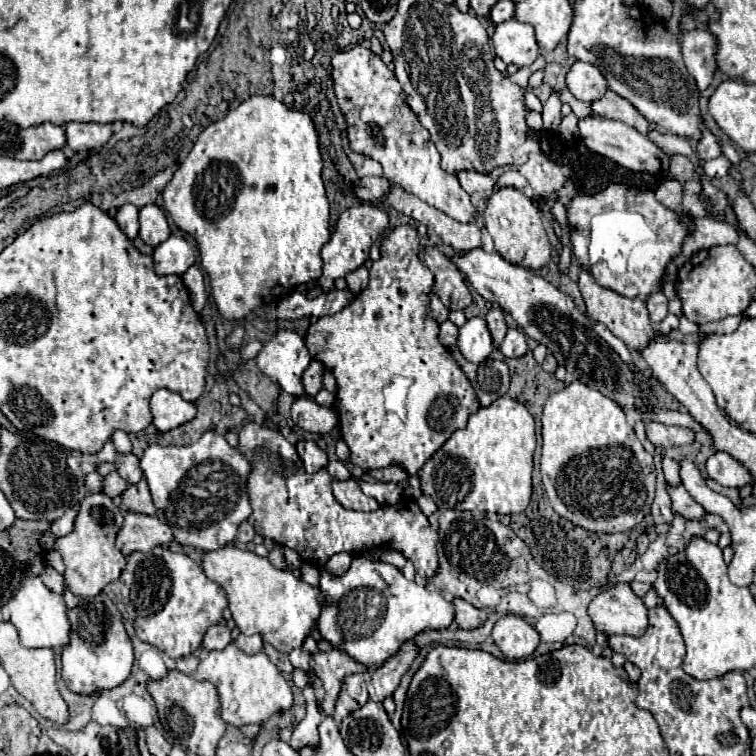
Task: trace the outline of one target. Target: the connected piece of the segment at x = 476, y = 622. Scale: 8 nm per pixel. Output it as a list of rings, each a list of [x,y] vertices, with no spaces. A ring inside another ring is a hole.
[[[455,598],[453,604],[455,604],[455,622],[459,624],[459,628],[475,630],[475,628],[485,624],[485,620],[487,620],[485,610],[475,608],[473,604],[469,604],[469,602],[461,600],[461,598]]]

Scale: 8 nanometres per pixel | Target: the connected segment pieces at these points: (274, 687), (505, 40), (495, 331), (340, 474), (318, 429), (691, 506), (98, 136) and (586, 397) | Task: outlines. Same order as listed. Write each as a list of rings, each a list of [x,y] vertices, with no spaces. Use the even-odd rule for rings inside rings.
[[[233,644],[223,650],[211,650],[205,658],[201,658],[193,678],[209,680],[217,688],[221,700],[221,718],[235,728],[243,728],[247,724],[261,726],[273,714],[293,708],[291,686],[263,652],[249,656]]]
[[[507,20],[495,26],[493,34],[495,54],[505,64],[515,64],[519,68],[531,66],[539,56],[539,44],[535,42],[535,30],[519,20]]]
[[[491,308],[485,316],[487,320],[487,326],[491,330],[491,336],[493,336],[493,344],[495,348],[499,348],[499,344],[503,342],[505,334],[507,334],[507,320],[505,320],[505,314],[501,308]]]
[[[335,460],[335,462],[329,462],[327,464],[327,472],[335,478],[335,480],[347,480],[351,474],[349,474],[349,470],[345,468],[345,464],[343,462],[339,462],[339,460]]]
[[[295,398],[291,420],[299,428],[315,434],[329,434],[337,426],[337,414],[331,408],[319,406],[313,398]]]
[[[667,484],[667,494],[671,498],[675,514],[681,514],[687,520],[701,520],[705,516],[703,506],[699,506],[695,502],[695,498],[691,498],[691,494],[687,494],[687,490],[683,490],[681,484],[679,486]]]
[[[65,124],[67,146],[79,150],[99,150],[111,138],[111,124]]]
[[[573,380],[563,390],[553,392],[541,416],[541,480],[553,510],[565,520],[593,532],[625,532],[637,526],[651,508],[655,496],[655,466],[633,428],[625,420],[623,408],[597,390]]]

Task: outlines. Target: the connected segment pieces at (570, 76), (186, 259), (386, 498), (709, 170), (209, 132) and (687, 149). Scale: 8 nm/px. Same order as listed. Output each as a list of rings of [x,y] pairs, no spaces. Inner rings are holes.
[[[575,62],[571,66],[567,72],[567,88],[581,102],[595,102],[609,90],[607,78],[599,74],[599,68],[585,62]]]
[[[169,236],[163,244],[155,248],[153,260],[155,260],[155,274],[183,276],[187,268],[195,264],[195,250],[185,238]]]
[[[355,478],[357,482],[359,482],[359,488],[367,494],[367,496],[371,496],[371,498],[375,498],[381,506],[389,506],[389,504],[395,504],[399,498],[401,498],[401,486],[399,484],[381,484],[381,482],[373,482],[373,484],[369,484],[369,482],[363,482],[363,480],[359,480],[359,478]]]
[[[719,156],[719,158],[715,158],[715,160],[705,162],[705,174],[707,174],[709,178],[723,178],[723,176],[729,176],[729,172],[731,172],[733,166],[735,166],[735,164],[733,164],[729,158]]]
[[[249,96],[237,108],[233,108],[225,118],[209,124],[199,134],[189,156],[175,170],[171,182],[163,190],[163,202],[165,202],[167,212],[175,220],[175,224],[195,238],[199,252],[201,252],[201,266],[209,276],[211,292],[213,292],[213,298],[215,298],[217,308],[219,308],[223,318],[243,320],[257,306],[281,300],[283,296],[293,292],[299,284],[305,284],[309,280],[317,280],[321,276],[321,264],[323,264],[321,262],[321,248],[329,242],[329,236],[331,236],[331,232],[329,232],[329,202],[327,202],[323,180],[321,180],[321,168],[323,168],[323,160],[321,160],[321,152],[319,152],[319,136],[317,136],[317,130],[315,130],[311,116],[307,112],[287,108],[283,102],[275,100],[273,96]]]
[[[657,130],[649,132],[649,138],[661,146],[667,154],[683,154],[683,156],[691,156],[691,146],[685,138],[681,136],[671,136],[671,134],[659,134]]]

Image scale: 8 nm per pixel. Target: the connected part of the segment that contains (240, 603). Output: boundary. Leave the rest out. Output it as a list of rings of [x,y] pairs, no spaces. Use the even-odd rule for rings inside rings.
[[[235,544],[207,552],[201,568],[209,580],[217,582],[225,590],[233,620],[243,634],[259,634],[265,644],[271,644],[285,654],[301,648],[305,638],[311,636],[325,604],[325,596],[319,586],[309,586],[293,572],[275,568],[267,558],[249,550],[239,550]]]

